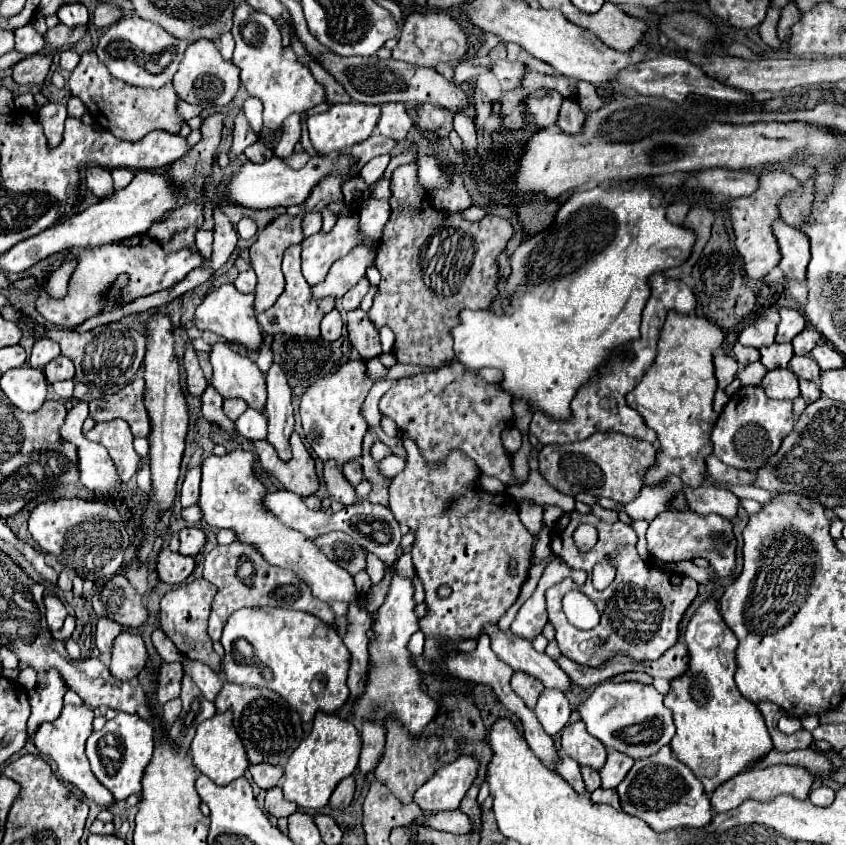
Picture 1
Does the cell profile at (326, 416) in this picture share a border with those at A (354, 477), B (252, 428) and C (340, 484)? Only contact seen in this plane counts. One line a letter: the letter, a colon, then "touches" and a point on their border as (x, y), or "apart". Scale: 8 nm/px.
A: touches (350, 461)
B: apart
C: touches (334, 461)

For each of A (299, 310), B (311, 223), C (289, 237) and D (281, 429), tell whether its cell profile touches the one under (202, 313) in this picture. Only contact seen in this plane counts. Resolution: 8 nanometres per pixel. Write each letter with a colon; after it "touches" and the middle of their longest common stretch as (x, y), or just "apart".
A: touches (258, 323)
B: apart
C: touches (253, 302)
D: apart

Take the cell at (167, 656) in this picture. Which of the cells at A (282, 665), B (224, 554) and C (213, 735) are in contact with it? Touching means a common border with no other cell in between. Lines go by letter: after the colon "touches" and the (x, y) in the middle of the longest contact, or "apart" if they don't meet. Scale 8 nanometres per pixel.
A: apart
B: apart
C: apart

